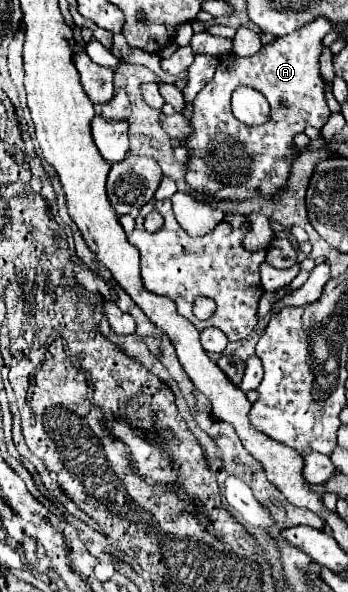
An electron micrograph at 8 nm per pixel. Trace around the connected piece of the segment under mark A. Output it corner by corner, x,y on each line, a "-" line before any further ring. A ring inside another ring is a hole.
319,18
301,30
277,38
263,46
257,54
241,58
233,52
219,56
219,64
211,82
197,94
193,100
193,118
191,118
191,136
185,140
185,148
189,150
185,182
193,192
213,196
219,202
249,202
257,196
265,200
273,200
281,196
289,186
291,166
295,162
297,150
293,138
305,128
323,128
329,120
331,112
325,98
325,82
319,74
319,56
323,50
323,38
331,30
331,24
325,18
-
237,86
253,86
259,90
271,104
271,120
263,126
245,126
231,112
231,92

